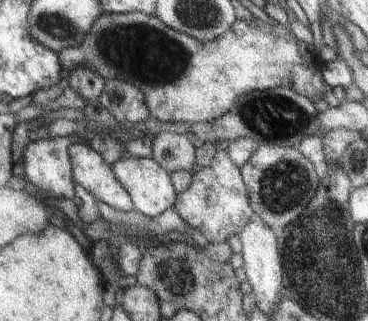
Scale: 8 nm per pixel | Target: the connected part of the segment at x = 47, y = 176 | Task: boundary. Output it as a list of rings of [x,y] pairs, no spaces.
[[[68,135],[30,141],[24,149],[24,175],[38,189],[73,199],[74,178],[68,148],[76,139]]]

